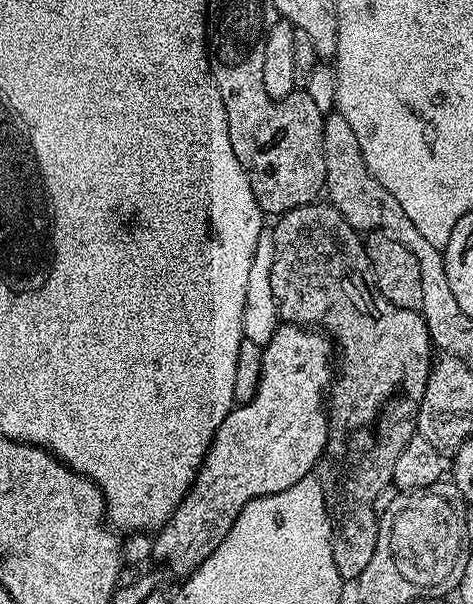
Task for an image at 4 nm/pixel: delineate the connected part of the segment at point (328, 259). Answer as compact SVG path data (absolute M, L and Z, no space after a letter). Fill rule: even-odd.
M304 205L280 214L276 221L277 225L272 226L275 255L271 263L271 295L275 295L277 316L290 325L320 327L335 346L335 376L327 389L329 434L315 476L323 487L329 522L333 524L335 571L339 571L342 582L353 583L371 563L371 555L375 555L379 520L376 501L385 488L390 488L399 451L415 436L419 403L425 394L435 349L420 312L395 307L377 290L362 234L345 222L334 205Z

